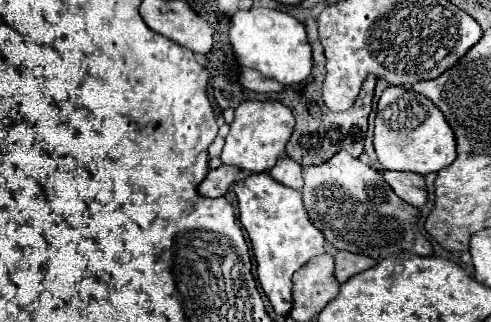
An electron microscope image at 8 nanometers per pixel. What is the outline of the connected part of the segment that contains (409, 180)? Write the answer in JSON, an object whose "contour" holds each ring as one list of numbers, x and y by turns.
{"contour":[[384,172,384,180,390,184,390,188,410,206,420,208,426,202,426,184,420,174,408,174,408,172]]}

